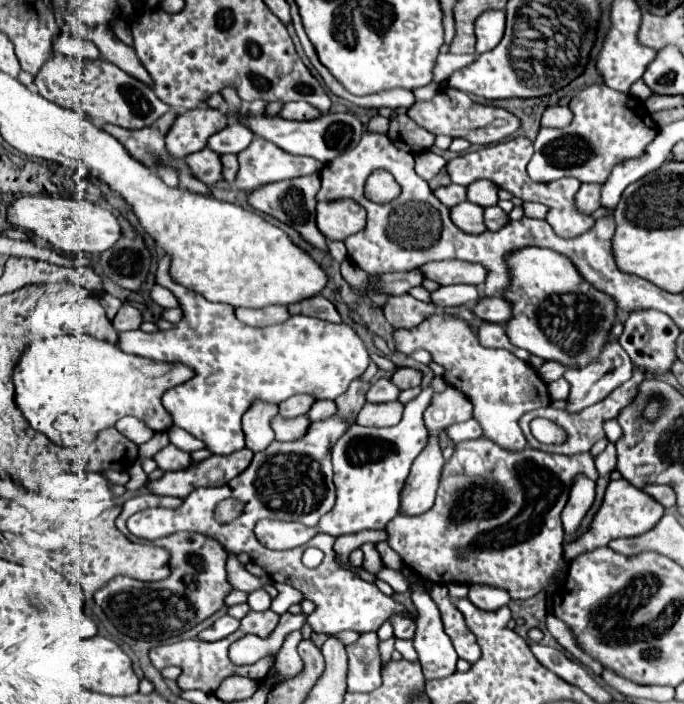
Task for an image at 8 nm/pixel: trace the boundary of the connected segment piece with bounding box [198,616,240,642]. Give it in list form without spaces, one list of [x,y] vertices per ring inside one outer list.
[[[222,616],[222,618],[218,618],[210,628],[202,630],[202,632],[198,634],[198,638],[200,638],[200,640],[206,640],[206,642],[222,640],[222,638],[226,638],[228,634],[232,634],[234,630],[238,630],[238,626],[240,626],[240,620],[236,620],[236,618],[232,618],[232,616]]]

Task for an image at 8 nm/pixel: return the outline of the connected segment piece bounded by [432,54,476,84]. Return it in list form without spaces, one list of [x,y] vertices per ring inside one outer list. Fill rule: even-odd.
[[[440,54],[432,70],[432,82],[444,84],[456,70],[468,66],[474,58],[476,54]]]

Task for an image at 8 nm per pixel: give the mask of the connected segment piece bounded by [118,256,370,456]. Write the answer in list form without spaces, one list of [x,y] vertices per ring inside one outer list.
[[[164,256],[158,262],[156,284],[168,288],[178,298],[182,320],[170,330],[156,330],[154,334],[140,330],[124,332],[118,346],[134,356],[170,364],[182,362],[194,370],[194,378],[170,388],[162,396],[162,404],[170,412],[174,426],[202,440],[212,454],[228,456],[244,448],[240,418],[254,400],[280,404],[296,394],[334,400],[368,368],[368,350],[350,326],[290,316],[282,324],[252,328],[234,316],[232,306],[208,302],[204,296],[176,284],[166,266],[168,258]]]

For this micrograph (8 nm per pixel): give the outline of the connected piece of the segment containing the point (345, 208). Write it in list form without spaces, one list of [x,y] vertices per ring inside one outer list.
[[[354,200],[320,202],[316,206],[316,224],[326,240],[346,240],[366,224],[366,210]]]

